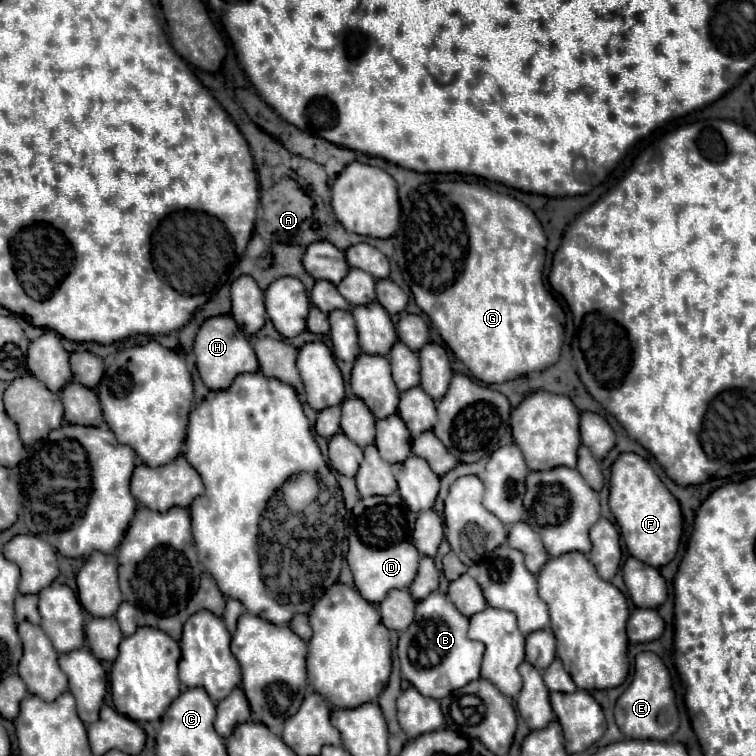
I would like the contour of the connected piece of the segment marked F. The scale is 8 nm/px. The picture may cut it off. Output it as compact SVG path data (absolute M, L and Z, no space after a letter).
M620 454L610 470L610 510L616 516L628 552L654 568L666 566L676 556L682 536L682 512L678 500L638 454Z

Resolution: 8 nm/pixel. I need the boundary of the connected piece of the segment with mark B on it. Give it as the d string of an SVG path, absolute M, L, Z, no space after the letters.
M440 590L428 594L428 598L416 604L414 622L398 638L398 658L402 676L422 694L436 700L448 696L452 690L480 678L480 660L484 644L468 640L468 618L456 610Z

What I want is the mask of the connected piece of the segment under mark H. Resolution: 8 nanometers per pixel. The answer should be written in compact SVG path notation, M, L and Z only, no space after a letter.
M212 316L202 322L194 338L194 356L196 356L198 374L210 390L224 390L232 384L236 374L258 370L256 354L252 352L248 338L244 336L236 320L232 320L232 316Z

